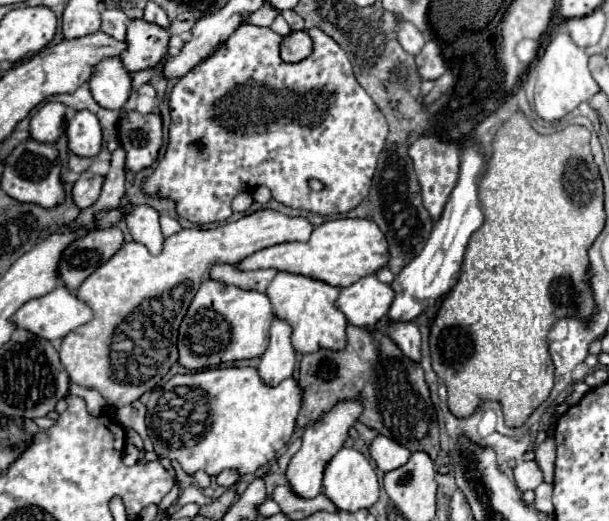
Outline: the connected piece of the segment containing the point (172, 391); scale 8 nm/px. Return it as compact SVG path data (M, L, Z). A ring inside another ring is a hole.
M221 367L203 369L185 375L173 375L165 385L155 387L147 401L147 433L161 457L177 459L193 475L203 469L207 475L219 475L225 469L237 469L241 475L255 473L267 465L293 435L295 419L303 405L303 387L299 379L289 377L277 387L267 385L255 367Z

